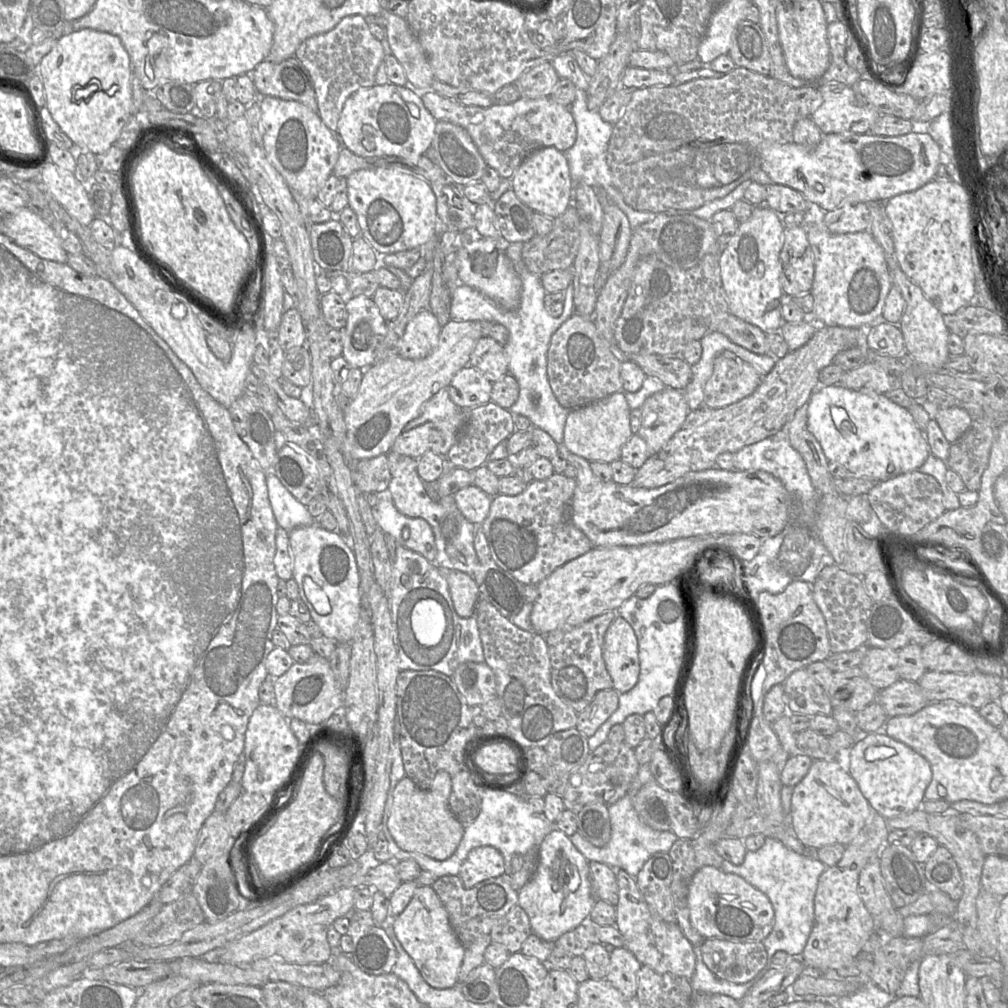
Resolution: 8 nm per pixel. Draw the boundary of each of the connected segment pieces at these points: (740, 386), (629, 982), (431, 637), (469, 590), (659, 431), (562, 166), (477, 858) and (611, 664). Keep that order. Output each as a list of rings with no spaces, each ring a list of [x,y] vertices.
[[[723,351],[714,360],[713,372],[704,387],[704,406],[722,408],[751,395],[762,376],[749,363],[730,351]]]
[[[624,946],[610,953],[610,964],[606,980],[617,988],[628,1002],[635,1002],[637,977],[641,963]]]
[[[430,598],[418,601],[411,613],[411,626],[420,644],[426,647],[437,645],[446,628],[443,607]]]
[[[444,570],[450,595],[457,614],[469,618],[475,614],[479,588],[468,574],[458,570]]]
[[[671,387],[645,400],[638,435],[646,442],[649,455],[657,453],[681,428],[689,410],[684,391]]]
[[[554,147],[540,148],[531,153],[514,173],[512,189],[516,196],[534,212],[550,219],[562,215],[573,203],[573,182],[564,153]]]
[[[480,846],[468,853],[458,876],[464,887],[471,889],[484,880],[499,877],[504,873],[504,858],[500,851],[492,846]]]
[[[619,615],[605,633],[603,658],[613,689],[618,693],[626,693],[637,684],[640,674],[638,640],[631,625]]]

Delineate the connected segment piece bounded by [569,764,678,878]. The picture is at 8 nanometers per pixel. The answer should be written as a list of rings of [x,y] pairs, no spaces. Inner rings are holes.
[[[649,764],[639,766],[638,773],[633,780],[627,794],[612,805],[608,806],[611,825],[611,837],[604,847],[596,847],[585,840],[578,832],[570,836],[572,844],[582,853],[588,861],[606,864],[612,868],[625,870],[630,876],[636,877],[644,863],[655,853],[668,853],[678,837],[671,831],[660,831],[646,825],[638,816],[633,806],[633,798],[639,789],[655,781]]]

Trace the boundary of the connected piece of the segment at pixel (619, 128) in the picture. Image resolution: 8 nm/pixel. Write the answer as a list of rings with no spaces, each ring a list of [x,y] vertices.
[[[735,67],[721,78],[697,78],[671,86],[634,89],[622,111],[607,149],[613,185],[627,205],[654,214],[669,209],[692,210],[733,191],[760,170],[762,151],[774,144],[793,141],[795,123],[810,115],[821,103],[816,85],[794,88],[770,76]]]

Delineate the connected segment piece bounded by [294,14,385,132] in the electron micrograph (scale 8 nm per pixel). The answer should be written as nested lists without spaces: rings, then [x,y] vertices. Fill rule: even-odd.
[[[356,14],[342,18],[330,31],[304,40],[294,56],[309,73],[318,115],[332,132],[336,132],[345,101],[359,88],[375,85],[377,68],[383,62],[385,54],[381,41],[372,35],[365,18]]]

